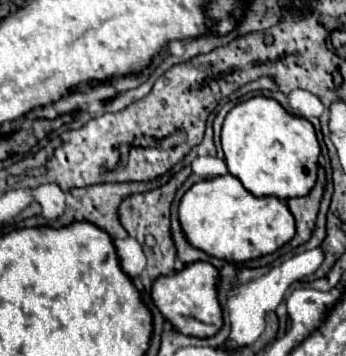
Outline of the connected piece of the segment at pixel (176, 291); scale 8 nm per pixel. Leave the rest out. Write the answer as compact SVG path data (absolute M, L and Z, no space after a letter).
M194 262L182 272L160 276L152 286L152 302L174 330L194 338L210 338L222 328L222 310L216 298L218 270L210 262Z

